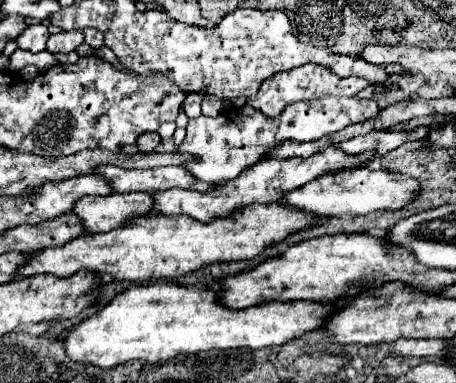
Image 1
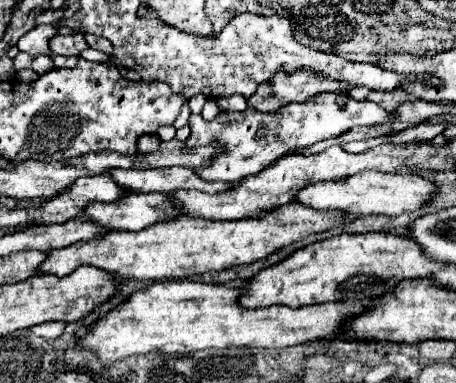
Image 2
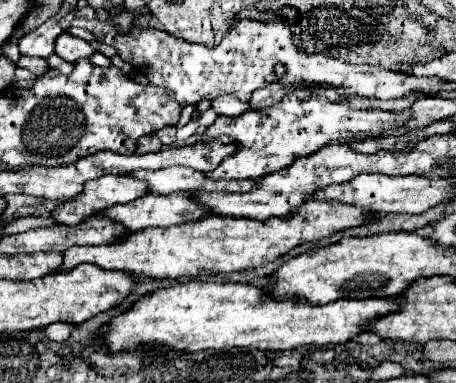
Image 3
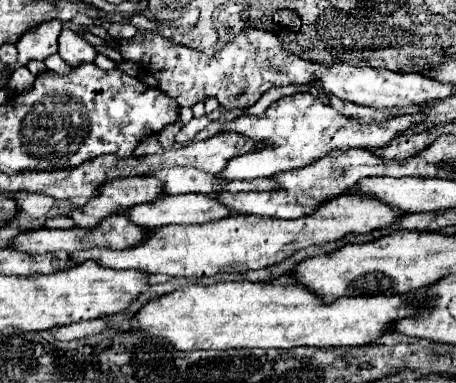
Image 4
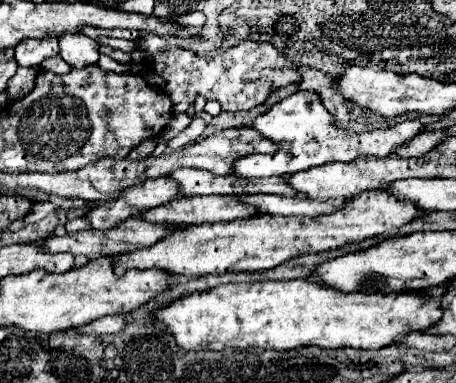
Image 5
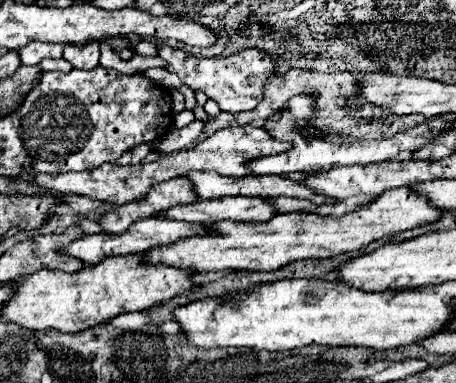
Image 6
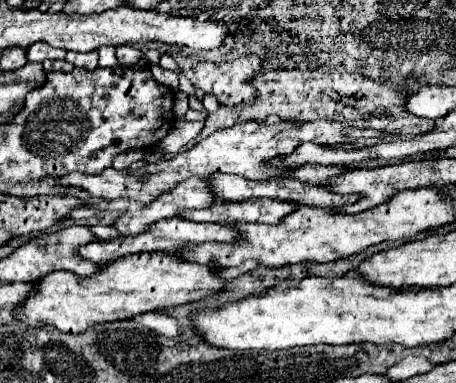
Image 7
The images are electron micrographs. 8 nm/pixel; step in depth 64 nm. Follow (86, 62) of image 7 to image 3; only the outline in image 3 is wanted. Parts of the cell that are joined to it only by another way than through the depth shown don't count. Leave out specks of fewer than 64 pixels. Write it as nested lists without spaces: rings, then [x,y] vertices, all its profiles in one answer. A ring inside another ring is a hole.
[[[62,32],[56,40],[56,54],[62,58],[62,60],[68,60],[68,62],[78,62],[80,58],[90,58],[94,54],[94,48],[82,40],[82,38],[76,38],[68,32]]]

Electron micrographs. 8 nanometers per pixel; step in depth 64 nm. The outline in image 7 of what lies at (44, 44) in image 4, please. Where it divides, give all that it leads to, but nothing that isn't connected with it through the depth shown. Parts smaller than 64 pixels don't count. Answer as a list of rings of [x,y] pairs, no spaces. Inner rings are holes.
[[[32,44],[28,48],[28,62],[42,62],[46,58],[64,58],[66,52],[60,50],[60,48],[52,48],[50,44]]]

